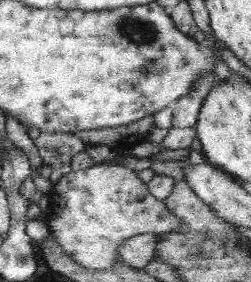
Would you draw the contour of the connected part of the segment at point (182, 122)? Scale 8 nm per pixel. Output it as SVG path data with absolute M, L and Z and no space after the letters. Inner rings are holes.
M212 75L199 81L199 84L191 91L186 98L176 102L176 112L174 112L174 127L189 127L197 124L200 112L202 111L207 95L211 92L215 79Z

